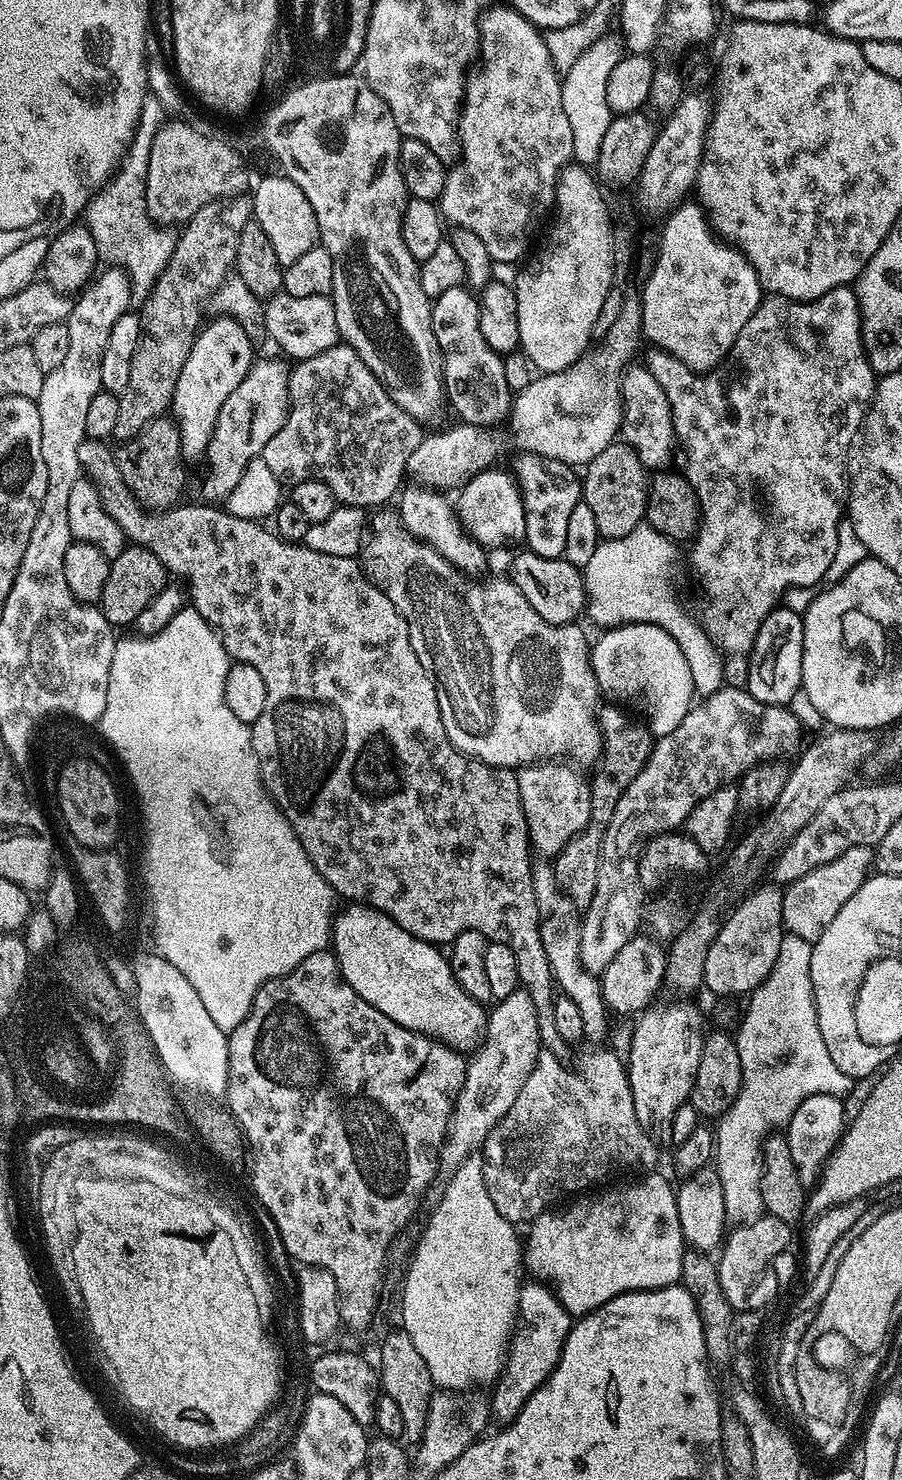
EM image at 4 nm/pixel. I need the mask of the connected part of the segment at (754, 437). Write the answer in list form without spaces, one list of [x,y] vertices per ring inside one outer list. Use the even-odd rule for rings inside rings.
[[[845,286],[830,290],[824,297],[826,298],[826,302],[824,302],[824,306],[826,306],[824,308],[824,320],[826,320],[824,328],[828,330],[826,338],[828,338],[828,348],[830,350],[824,350],[818,356],[820,356],[820,360],[826,360],[824,362],[826,366],[812,364],[812,358],[810,358],[810,362],[806,362],[806,357],[810,354],[810,352],[806,352],[806,350],[810,350],[810,346],[806,348],[806,342],[810,340],[808,334],[806,334],[806,340],[802,340],[804,336],[798,336],[798,340],[796,340],[798,342],[798,350],[804,350],[804,352],[796,352],[796,348],[788,348],[788,336],[784,338],[786,330],[774,318],[776,312],[766,308],[766,298],[761,299],[758,310],[744,325],[742,343],[738,348],[738,352],[741,352],[744,357],[738,362],[739,366],[731,369],[734,374],[742,374],[742,378],[734,382],[734,386],[730,388],[730,394],[718,396],[718,394],[714,394],[714,390],[708,390],[708,392],[702,392],[702,396],[696,396],[698,400],[692,400],[694,396],[690,396],[690,392],[686,392],[686,388],[692,382],[692,374],[689,373],[685,364],[678,362],[678,358],[674,358],[670,353],[659,350],[652,350],[648,360],[646,360],[646,366],[652,371],[654,378],[658,378],[658,384],[662,386],[662,390],[672,407],[674,436],[678,441],[679,447],[680,444],[684,447],[684,456],[688,459],[684,472],[688,477],[690,486],[696,491],[696,497],[700,500],[702,519],[698,529],[698,539],[691,545],[691,547],[693,546],[692,564],[696,567],[696,572],[700,575],[700,580],[704,583],[704,588],[708,591],[709,596],[714,600],[725,600],[728,603],[728,616],[732,619],[732,625],[729,626],[728,632],[730,635],[736,636],[736,648],[738,651],[744,652],[743,654],[751,653],[752,644],[756,641],[758,630],[763,625],[768,613],[777,607],[776,596],[786,591],[787,588],[808,588],[811,584],[818,583],[831,570],[832,563],[836,560],[836,551],[840,548],[842,514],[834,514],[834,502],[832,502],[832,498],[826,498],[826,494],[824,494],[820,470],[822,470],[826,460],[834,460],[834,448],[838,448],[838,428],[844,424],[846,412],[848,412],[848,416],[866,414],[866,406],[871,405],[872,398],[876,394],[878,376],[868,365],[868,358],[862,351],[860,308],[856,304],[855,291],[851,287]]]

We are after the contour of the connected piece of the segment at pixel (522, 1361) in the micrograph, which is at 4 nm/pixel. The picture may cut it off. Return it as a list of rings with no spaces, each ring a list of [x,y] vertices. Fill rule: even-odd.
[[[531,1282],[518,1296],[518,1316],[522,1323],[515,1329],[510,1340],[510,1347],[506,1352],[506,1370],[501,1371],[495,1381],[492,1392],[492,1408],[490,1404],[490,1416],[500,1423],[500,1426],[507,1426],[515,1420],[517,1414],[522,1410],[522,1406],[531,1398],[535,1392],[544,1385],[548,1375],[552,1373],[556,1363],[560,1361],[560,1354],[564,1351],[564,1342],[568,1338],[568,1332],[572,1329],[574,1318],[561,1306],[559,1300],[543,1283]]]

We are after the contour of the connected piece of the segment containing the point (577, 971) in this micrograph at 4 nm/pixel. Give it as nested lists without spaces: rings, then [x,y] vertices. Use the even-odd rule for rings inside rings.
[[[544,864],[535,865],[531,873],[533,885],[536,890],[536,899],[545,915],[550,914],[550,922],[543,927],[541,938],[546,950],[546,958],[549,962],[549,970],[552,971],[552,978],[555,987],[563,995],[570,997],[574,1006],[578,1006],[578,1012],[582,1014],[583,1039],[590,1040],[600,1046],[608,1036],[608,1016],[609,1009],[604,1002],[604,995],[600,992],[600,980],[592,977],[584,969],[585,961],[582,959],[582,953],[579,948],[580,942],[580,921],[581,913],[570,902],[570,898],[558,891],[558,885],[554,879],[554,872],[551,867]],[[581,960],[581,961],[580,961]],[[561,988],[561,989],[560,989]]]

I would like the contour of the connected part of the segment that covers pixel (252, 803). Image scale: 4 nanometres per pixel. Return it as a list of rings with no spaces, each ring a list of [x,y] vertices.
[[[185,606],[181,612],[173,611],[161,628],[164,629],[157,636],[148,636],[145,640],[121,639],[117,643],[108,675],[106,710],[98,721],[98,732],[99,735],[115,741],[120,754],[131,768],[132,776],[136,776],[136,784],[140,784],[140,796],[144,796],[144,812],[148,812],[148,828],[152,828],[152,836],[148,836],[146,884],[152,884],[152,896],[156,896],[156,917],[150,923],[151,927],[156,929],[155,951],[164,957],[167,964],[176,967],[191,984],[199,987],[202,1006],[206,1006],[206,1010],[212,1013],[219,1028],[228,1030],[247,1016],[256,991],[266,981],[285,976],[291,968],[310,958],[310,954],[323,952],[329,947],[334,923],[334,893],[326,878],[322,878],[311,858],[304,853],[300,839],[292,833],[288,820],[276,807],[260,779],[260,764],[256,761],[252,749],[251,727],[234,718],[234,714],[224,702],[224,678],[228,673],[230,657],[213,625],[203,620],[195,608]]]

